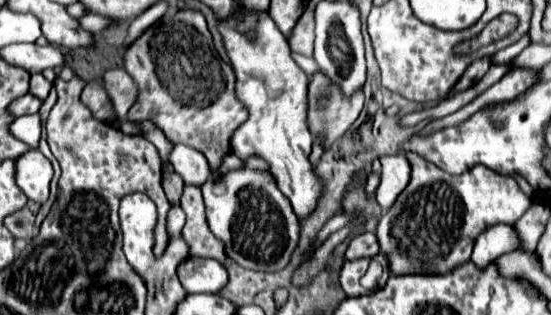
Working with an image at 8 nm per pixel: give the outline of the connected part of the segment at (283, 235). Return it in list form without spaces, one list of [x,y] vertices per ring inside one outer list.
[[[258,156],[244,160],[242,168],[222,174],[218,180],[214,180],[214,184],[204,184],[202,198],[204,198],[204,206],[206,206],[208,226],[210,226],[212,234],[224,242],[224,252],[232,262],[240,264],[242,268],[258,270],[258,272],[280,272],[288,266],[292,252],[298,246],[300,222],[292,212],[290,200],[278,190],[276,180],[270,174],[270,166],[266,160],[262,160]]]

